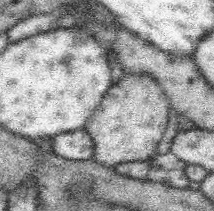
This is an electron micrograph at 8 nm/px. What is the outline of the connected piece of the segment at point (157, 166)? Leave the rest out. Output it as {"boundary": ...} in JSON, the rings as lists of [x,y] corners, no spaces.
{"boundary":[[[172,152],[154,153],[148,159],[150,163],[148,180],[164,183],[177,189],[184,189],[190,184],[190,179],[185,173],[187,162],[180,160]]]}

